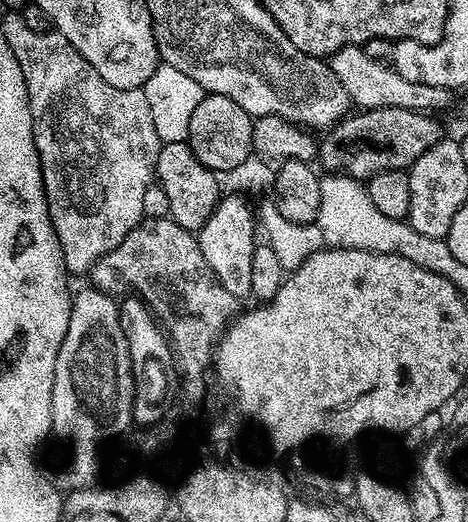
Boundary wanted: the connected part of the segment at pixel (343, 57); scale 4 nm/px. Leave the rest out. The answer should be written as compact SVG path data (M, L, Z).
M347 45L332 54L330 64L334 75L338 75L338 83L346 89L346 95L353 106L361 110L378 107L406 107L421 111L436 111L448 105L449 90L442 87L430 87L430 83L410 83L410 79L402 79L391 64L379 61L367 53L367 48L358 45Z

